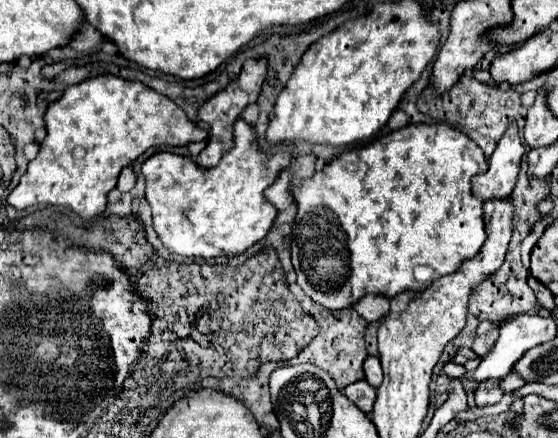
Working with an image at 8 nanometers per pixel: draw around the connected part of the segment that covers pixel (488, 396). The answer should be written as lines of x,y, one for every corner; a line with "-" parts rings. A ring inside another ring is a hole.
498,380
482,382
482,384
476,388
476,404
478,404
478,406
492,406
492,404
500,402
502,396
504,396
504,392
498,388

